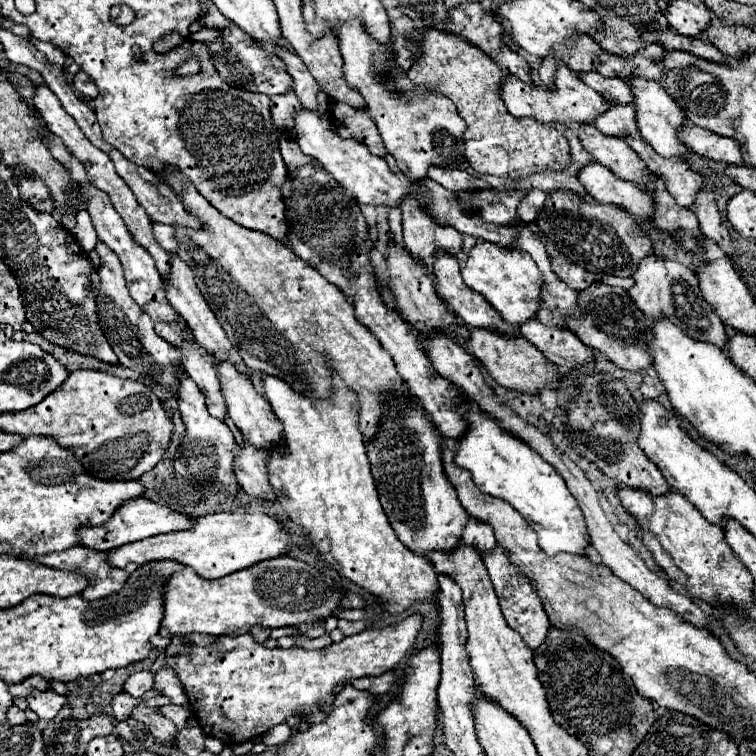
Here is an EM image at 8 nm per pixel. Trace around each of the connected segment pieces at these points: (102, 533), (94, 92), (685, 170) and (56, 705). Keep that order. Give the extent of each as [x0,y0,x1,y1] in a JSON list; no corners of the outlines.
[[80,498,192,552],[72,72,98,100],[626,138,704,208],[26,690,68,720]]

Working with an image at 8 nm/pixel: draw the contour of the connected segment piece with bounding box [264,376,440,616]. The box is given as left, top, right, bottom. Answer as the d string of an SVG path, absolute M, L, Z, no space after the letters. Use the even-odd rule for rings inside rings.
M264 376L266 398L276 412L278 420L284 424L286 456L272 450L268 456L268 474L274 492L280 496L280 506L288 518L302 526L308 540L318 548L322 558L346 580L368 590L384 610L394 616L402 614L414 602L436 602L440 586L436 580L434 566L426 556L408 550L394 534L388 518L378 500L378 490L370 472L370 462L364 446L364 436L358 428L358 398L344 384L340 376L334 376L334 392L330 400L312 400L308 396L292 392L288 384L274 376Z

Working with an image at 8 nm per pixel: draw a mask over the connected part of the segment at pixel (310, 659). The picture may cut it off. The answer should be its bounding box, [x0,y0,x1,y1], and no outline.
[166,616,422,744]

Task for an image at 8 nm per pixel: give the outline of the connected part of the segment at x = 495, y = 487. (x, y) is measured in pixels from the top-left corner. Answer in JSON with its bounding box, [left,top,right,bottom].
[456,402,590,556]

